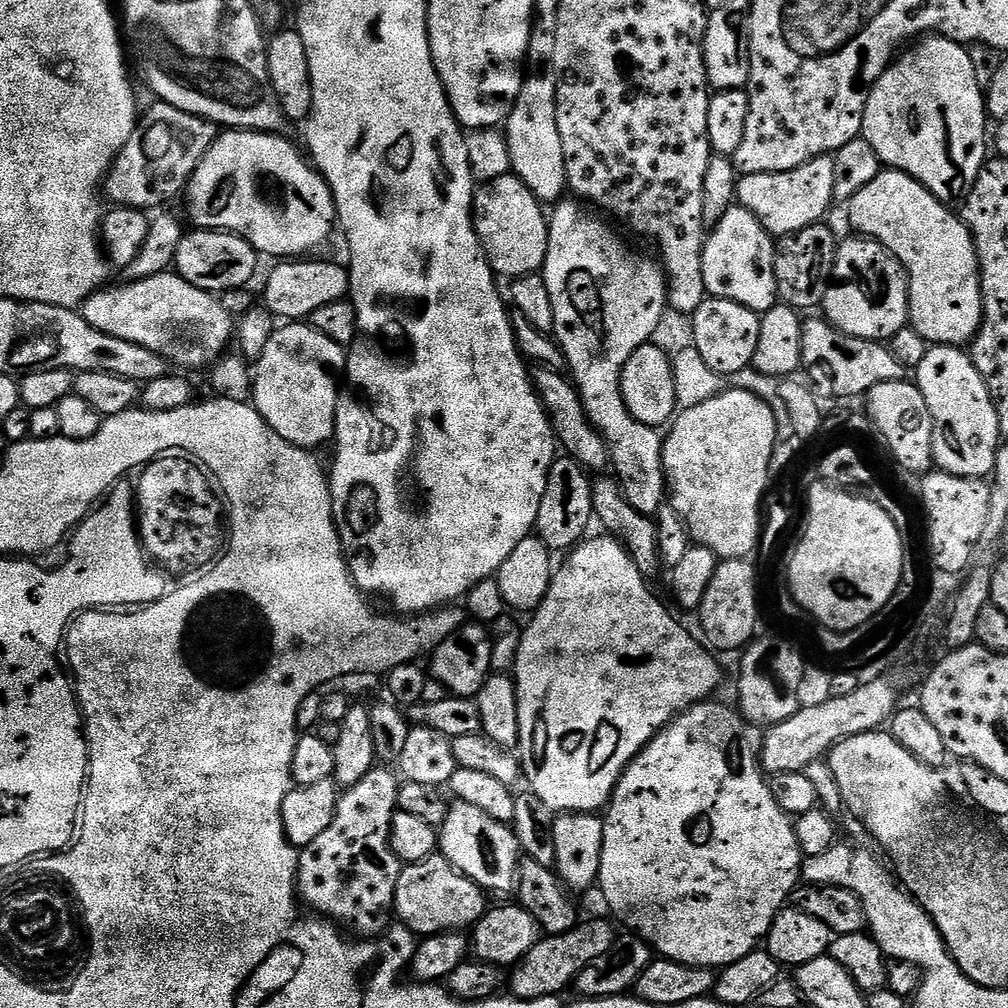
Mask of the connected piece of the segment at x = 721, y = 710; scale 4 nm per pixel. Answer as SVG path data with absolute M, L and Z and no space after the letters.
M712 703L696 704L677 716L632 759L628 769L620 776L606 808L608 816L603 817L604 841L598 888L604 891L604 900L608 903L609 910L628 927L625 929L645 940L653 953L659 954L665 960L673 960L686 966L723 970L757 951L767 941L768 931L771 930L776 916L793 899L801 883L802 865L806 857L798 844L793 817L784 812L782 806L778 806L772 793L772 785L766 779L760 762L761 733L749 724L735 707L727 708L724 704Z

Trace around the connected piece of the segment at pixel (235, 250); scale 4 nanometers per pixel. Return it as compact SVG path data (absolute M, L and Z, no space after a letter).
M192 230L185 235L178 246L174 261L175 271L183 280L213 294L229 292L231 288L251 285L252 275L256 272L258 253L248 240L232 232L215 230Z

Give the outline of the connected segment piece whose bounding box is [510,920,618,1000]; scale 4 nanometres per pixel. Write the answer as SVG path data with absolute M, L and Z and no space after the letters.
M592 920L589 924L584 924L584 922L577 923L576 927L569 930L566 934L558 934L557 936L545 935L536 943L534 950L530 950L530 954L526 954L524 959L511 969L511 995L517 1000L537 1000L538 998L567 993L567 988L571 989L575 985L576 979L584 970L592 964L598 964L611 953L612 945L616 943L617 939L618 932L615 932L604 920Z

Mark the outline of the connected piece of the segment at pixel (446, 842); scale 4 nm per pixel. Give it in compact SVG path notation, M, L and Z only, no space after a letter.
M470 802L449 803L446 822L438 830L438 852L461 874L489 893L508 892L511 888L513 891L517 887L522 853L515 832Z

